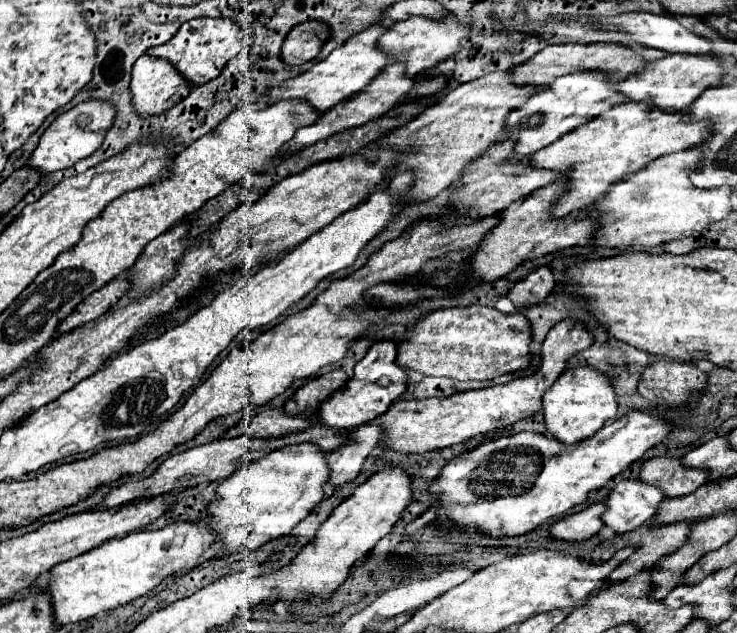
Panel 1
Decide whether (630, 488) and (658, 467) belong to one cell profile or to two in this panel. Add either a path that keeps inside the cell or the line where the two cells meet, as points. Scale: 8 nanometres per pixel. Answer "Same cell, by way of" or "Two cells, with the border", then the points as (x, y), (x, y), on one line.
Two cells, with the border (639, 478), (642, 479), (642, 481), (646, 481), (646, 483), (652, 483), (652, 485), (655, 485), (656, 487), (662, 489), (665, 498)

